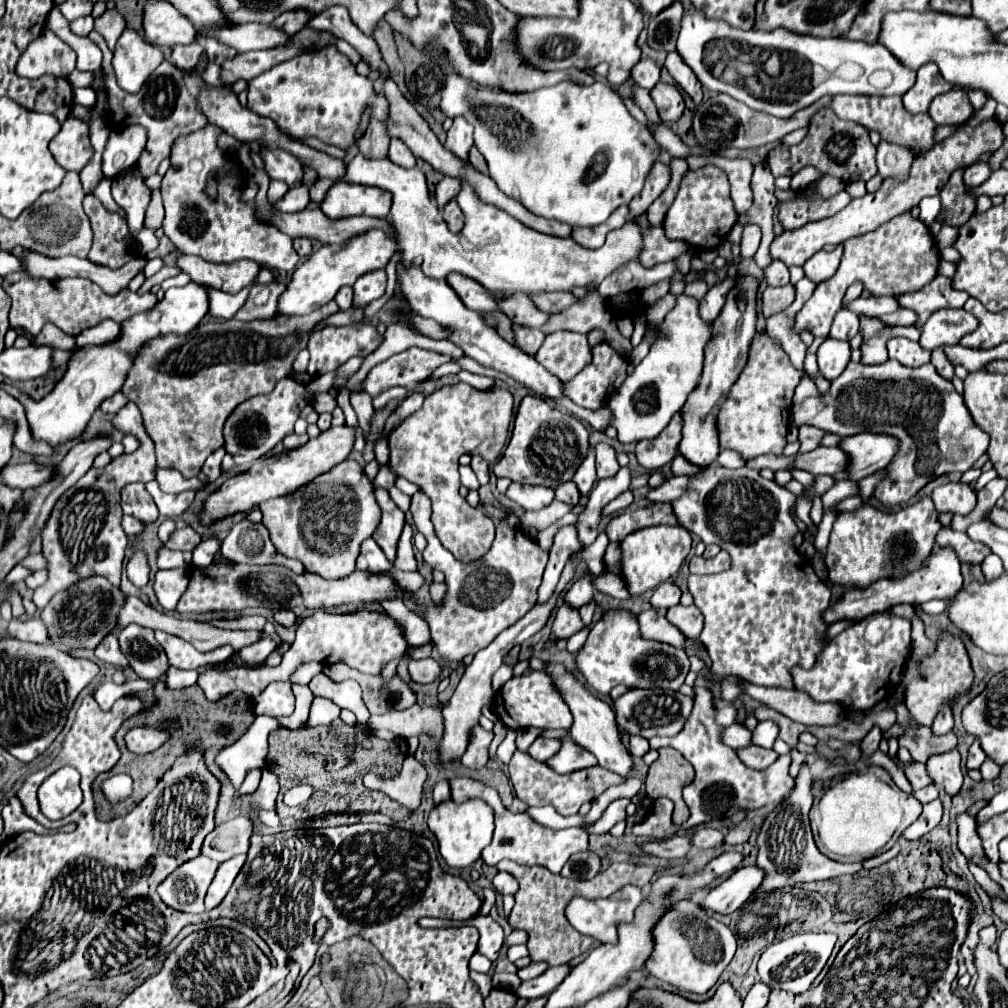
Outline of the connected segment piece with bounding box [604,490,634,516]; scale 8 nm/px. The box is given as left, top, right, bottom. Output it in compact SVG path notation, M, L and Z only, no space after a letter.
M631 490L623 492L614 498L614 502L612 502L610 506L606 506L606 510L604 510L604 516L608 516L608 514L612 514L612 512L618 512L618 510L624 510L624 508L628 508L628 506L632 504L633 499L634 497Z

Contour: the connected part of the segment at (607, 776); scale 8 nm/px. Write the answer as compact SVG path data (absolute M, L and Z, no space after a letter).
M516 752L512 756L512 760L508 764L508 774L510 774L516 796L526 806L554 806L556 812L564 814L564 816L576 814L584 802L592 802L610 786L624 782L622 776L618 776L610 770L602 770L600 766L578 770L578 772L568 774L568 776L560 776L560 774L554 774L554 770L550 770L544 762L532 760L526 752Z

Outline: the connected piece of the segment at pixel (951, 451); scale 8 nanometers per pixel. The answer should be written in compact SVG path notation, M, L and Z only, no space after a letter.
M886 360L884 364L874 364L874 366L850 362L848 368L834 382L830 382L830 390L826 394L822 394L820 398L806 398L802 404L792 406L790 422L794 426L810 424L828 434L838 434L838 436L854 436L862 432L894 436L898 440L898 452L892 458L892 462L886 466L884 480L876 484L872 492L872 496L888 510L906 504L910 498L918 494L918 490L922 490L928 482L932 482L942 474L950 474L950 472L964 474L986 452L988 446L988 436L974 424L962 396L954 390L952 382L938 376L934 366L930 364L906 368L894 360Z

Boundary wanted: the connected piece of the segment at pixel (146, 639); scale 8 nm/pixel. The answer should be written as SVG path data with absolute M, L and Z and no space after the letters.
M128 624L124 630L120 630L118 638L120 648L130 660L130 666L134 668L138 678L156 682L166 674L168 658L164 648L156 642L154 630L138 624Z

